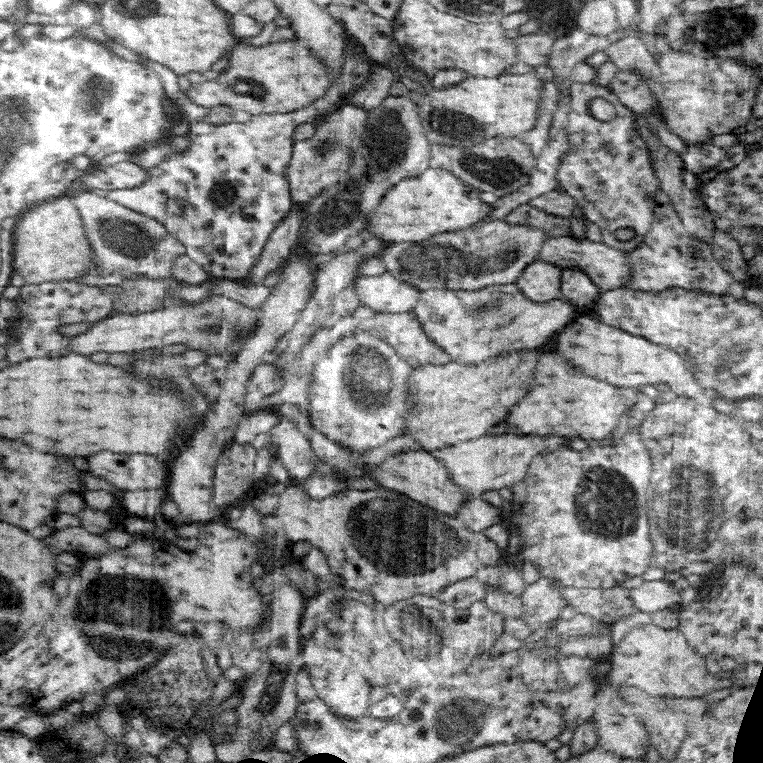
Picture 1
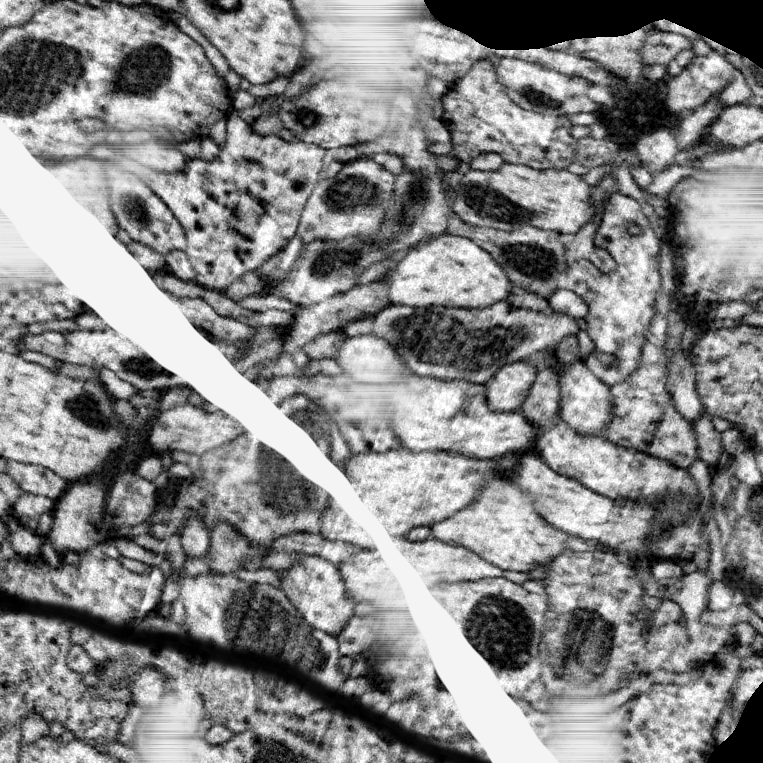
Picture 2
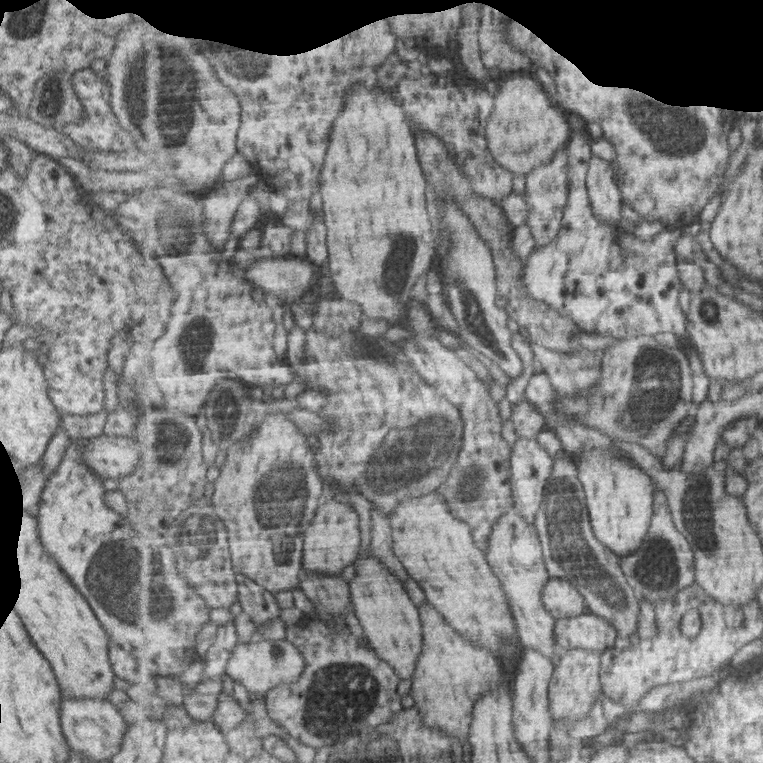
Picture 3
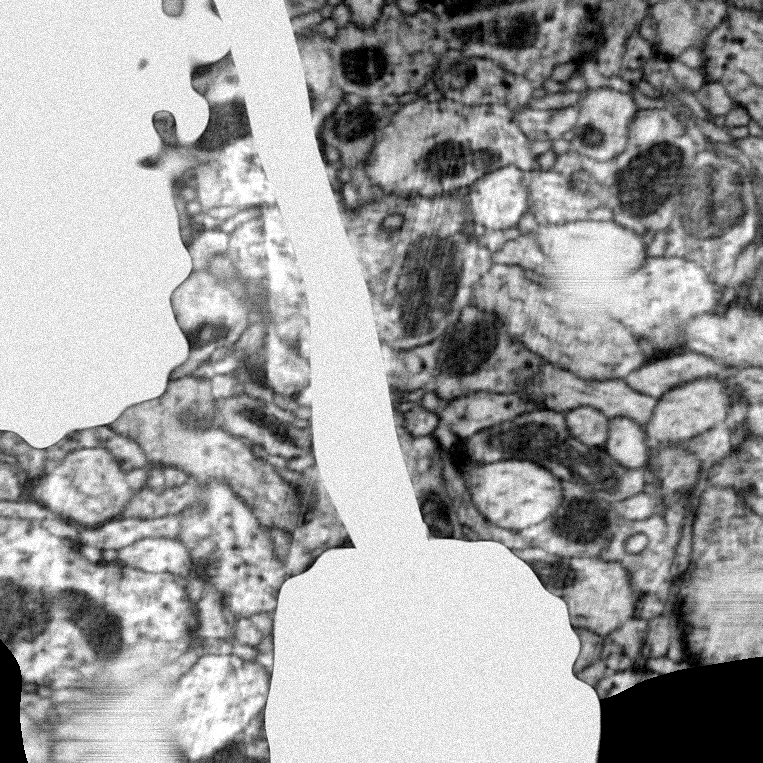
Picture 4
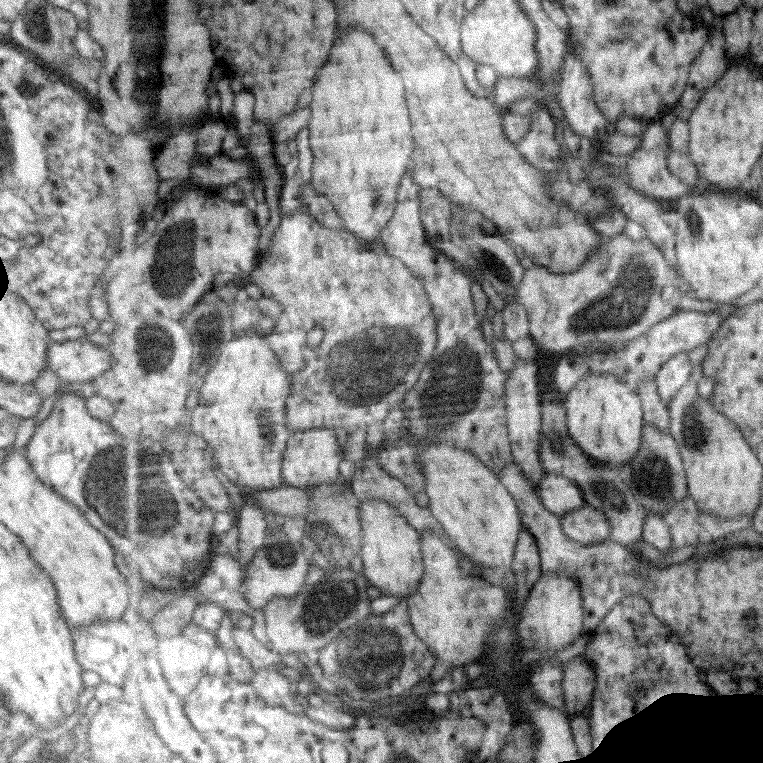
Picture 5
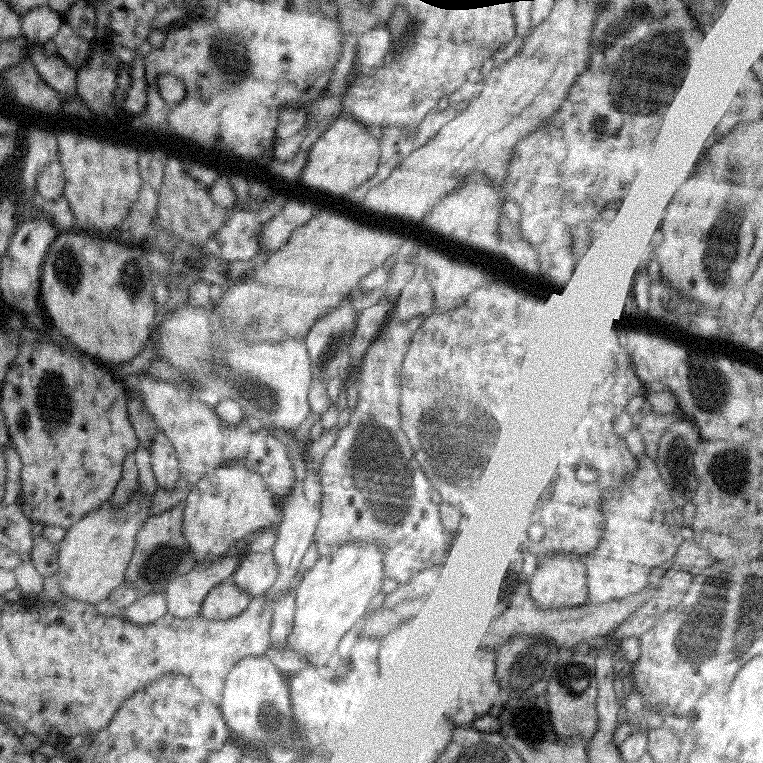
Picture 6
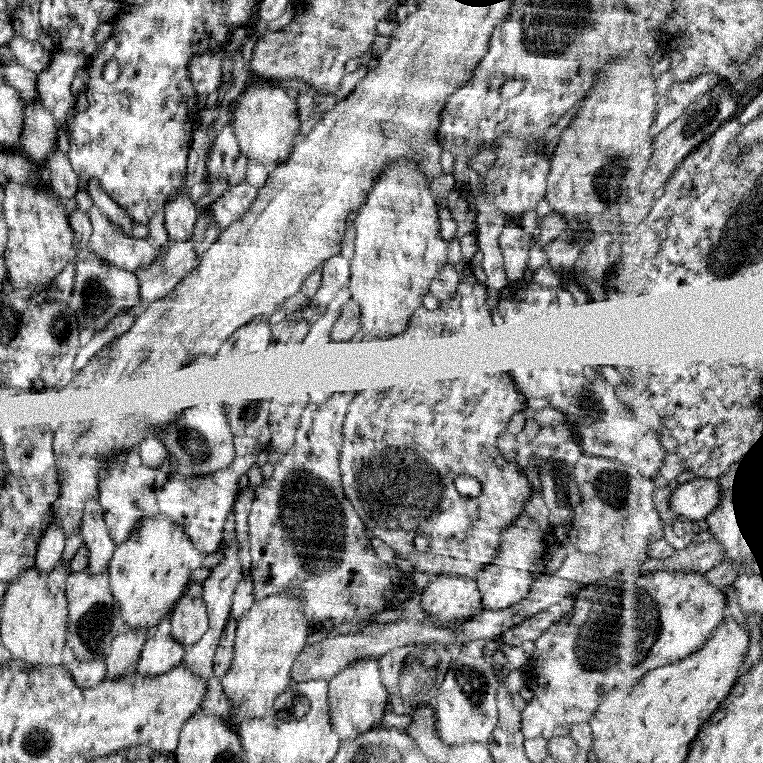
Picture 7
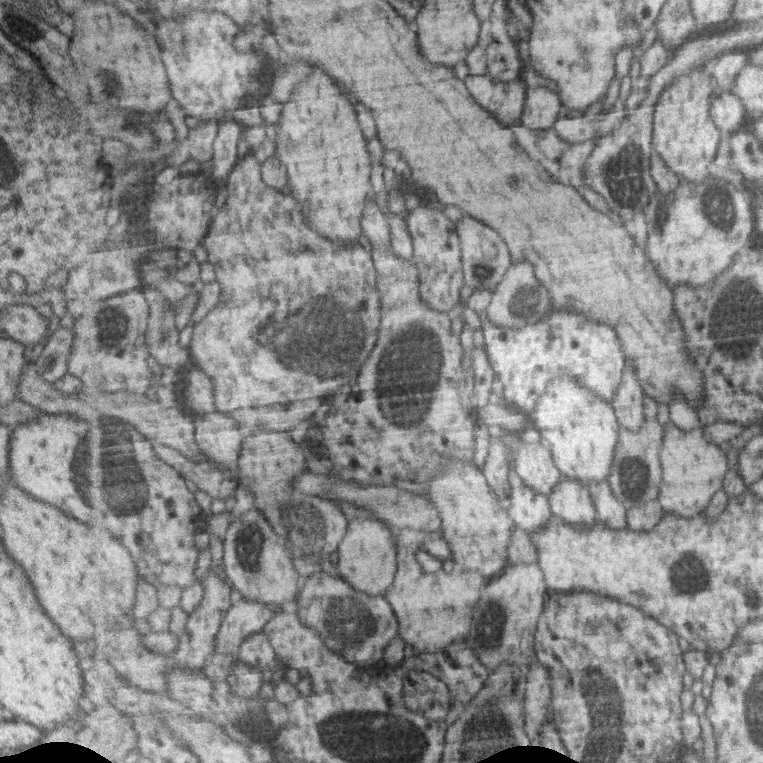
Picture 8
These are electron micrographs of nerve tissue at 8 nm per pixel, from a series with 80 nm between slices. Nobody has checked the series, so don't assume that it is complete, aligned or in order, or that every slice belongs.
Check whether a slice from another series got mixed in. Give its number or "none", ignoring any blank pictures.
none

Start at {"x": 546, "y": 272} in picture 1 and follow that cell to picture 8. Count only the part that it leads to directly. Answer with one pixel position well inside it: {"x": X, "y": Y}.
{"x": 535, "y": 464}

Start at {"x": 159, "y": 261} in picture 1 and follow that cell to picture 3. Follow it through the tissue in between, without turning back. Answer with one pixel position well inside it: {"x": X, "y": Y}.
{"x": 547, "y": 188}

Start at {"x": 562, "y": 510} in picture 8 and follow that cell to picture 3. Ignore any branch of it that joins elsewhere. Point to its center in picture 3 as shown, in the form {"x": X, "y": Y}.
{"x": 588, "y": 631}

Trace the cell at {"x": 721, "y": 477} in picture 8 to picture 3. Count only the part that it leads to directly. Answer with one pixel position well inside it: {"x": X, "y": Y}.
{"x": 730, "y": 562}

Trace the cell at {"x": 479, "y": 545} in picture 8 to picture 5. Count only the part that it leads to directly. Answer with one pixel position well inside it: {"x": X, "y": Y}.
{"x": 478, "y": 511}

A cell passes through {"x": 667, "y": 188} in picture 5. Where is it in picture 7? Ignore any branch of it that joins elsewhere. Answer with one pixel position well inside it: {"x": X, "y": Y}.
{"x": 119, "y": 251}

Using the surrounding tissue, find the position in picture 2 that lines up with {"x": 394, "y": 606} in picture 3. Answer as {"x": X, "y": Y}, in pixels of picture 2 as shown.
{"x": 434, "y": 555}

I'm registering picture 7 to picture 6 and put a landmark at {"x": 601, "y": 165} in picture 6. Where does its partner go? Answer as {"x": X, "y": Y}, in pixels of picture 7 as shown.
{"x": 517, "y": 111}

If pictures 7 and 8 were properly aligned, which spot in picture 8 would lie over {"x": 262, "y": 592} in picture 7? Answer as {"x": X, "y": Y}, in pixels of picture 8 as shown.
{"x": 460, "y": 438}

